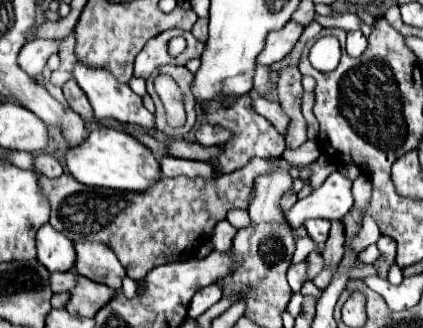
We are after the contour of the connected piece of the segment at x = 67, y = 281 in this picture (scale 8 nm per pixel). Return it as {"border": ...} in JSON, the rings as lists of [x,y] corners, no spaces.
{"border":[[[54,271],[50,273],[50,289],[52,293],[62,293],[62,291],[68,291],[70,287],[74,287],[74,279],[76,275],[70,273],[70,271]]]}

